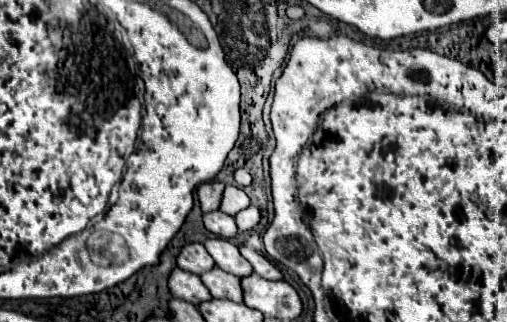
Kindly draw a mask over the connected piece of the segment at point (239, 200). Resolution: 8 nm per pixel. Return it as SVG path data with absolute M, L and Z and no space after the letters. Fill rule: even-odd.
M226 186L224 190L224 196L222 196L222 204L220 204L220 210L234 216L236 212L244 210L250 206L250 198L246 196L246 192L238 186Z

